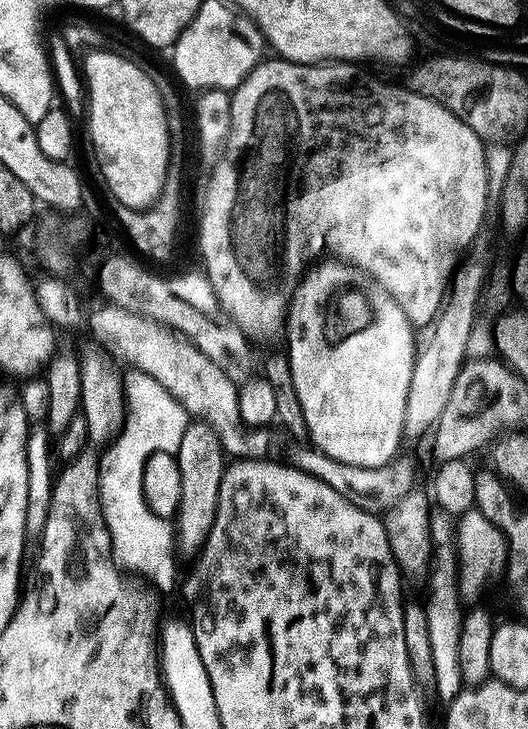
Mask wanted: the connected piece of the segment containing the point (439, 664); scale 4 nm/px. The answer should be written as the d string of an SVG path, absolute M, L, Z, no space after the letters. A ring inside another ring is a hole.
M448 544L435 549L434 567L431 569L432 593L426 599L430 622L430 654L434 654L434 678L432 684L444 702L451 702L465 687L462 670L458 664L458 648L465 609L460 608L461 589L458 587L458 556Z

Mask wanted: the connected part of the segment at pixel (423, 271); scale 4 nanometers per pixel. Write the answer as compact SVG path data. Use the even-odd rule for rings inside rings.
M283 58L265 59L256 65L243 82L231 93L230 130L227 140L232 144L232 180L226 178L224 184L232 184L232 194L228 190L206 190L204 197L204 217L200 220L200 252L204 255L203 271L212 283L224 313L244 332L245 336L268 336L285 327L288 302L292 292L300 283L306 269L317 259L316 255L325 248L327 255L339 258L373 276L387 292L400 302L404 313L413 325L431 325L437 319L449 291L452 277L462 263L462 257L471 249L472 243L480 235L484 224L484 211L488 208L488 171L486 170L485 141L481 140L462 118L458 118L445 104L426 98L411 87L399 88L387 84L368 72L363 72L356 62L333 60L319 64L296 64ZM232 202L232 252L228 246L228 206Z

